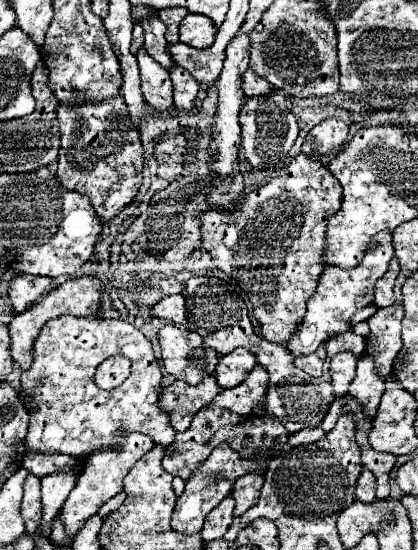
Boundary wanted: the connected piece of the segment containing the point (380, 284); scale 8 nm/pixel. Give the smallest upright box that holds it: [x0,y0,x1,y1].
[374,258,398,308]

